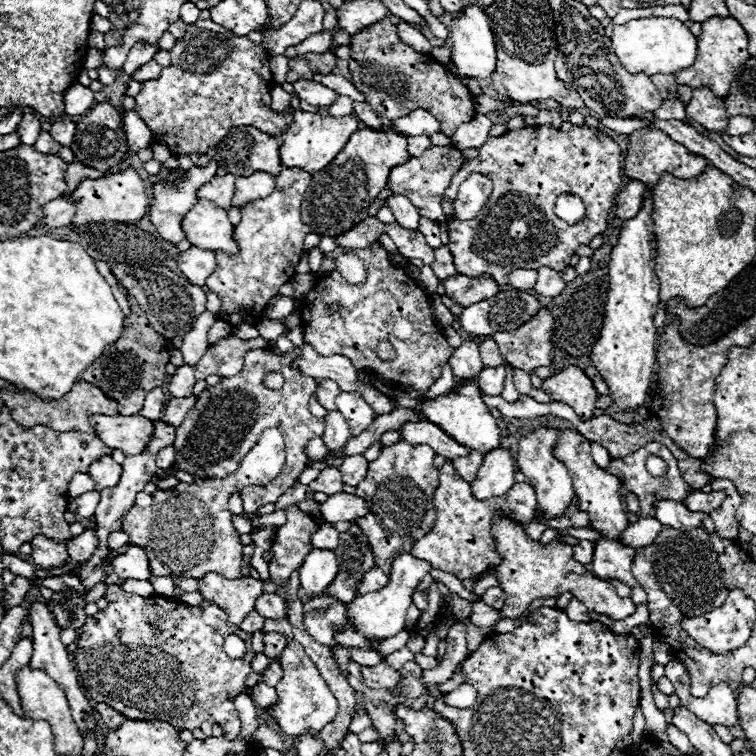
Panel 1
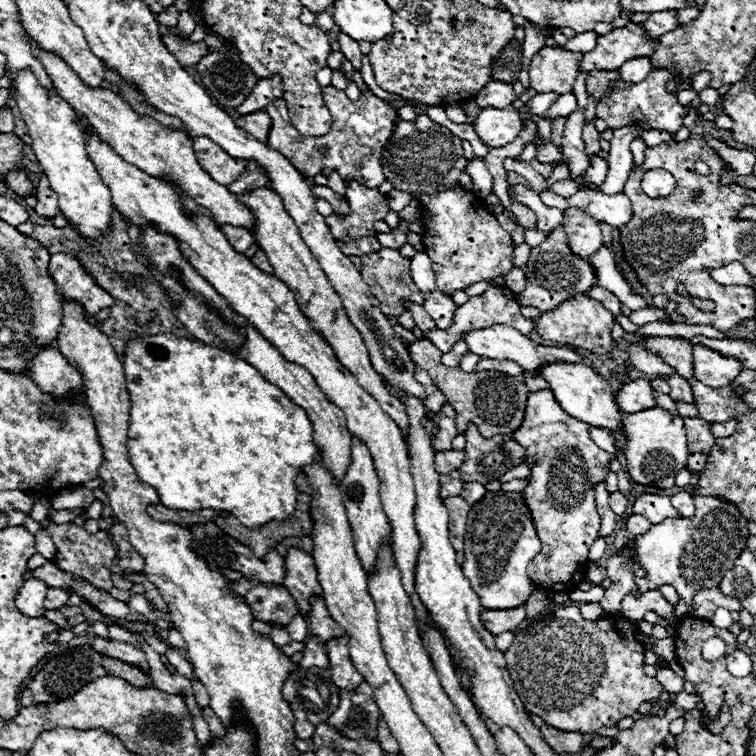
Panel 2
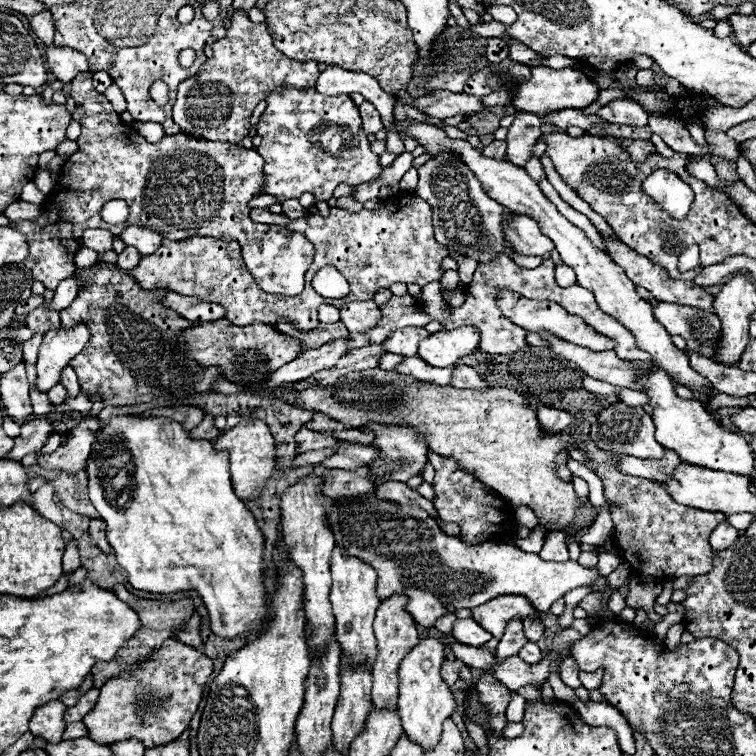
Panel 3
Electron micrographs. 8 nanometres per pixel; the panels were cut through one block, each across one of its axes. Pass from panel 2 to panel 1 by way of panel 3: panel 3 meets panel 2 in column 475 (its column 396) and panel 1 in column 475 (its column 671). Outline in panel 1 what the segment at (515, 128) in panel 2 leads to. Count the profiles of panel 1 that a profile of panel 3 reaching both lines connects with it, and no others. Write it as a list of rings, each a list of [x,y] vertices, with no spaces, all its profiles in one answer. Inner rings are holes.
[[[470,336],[468,340],[462,342],[462,346],[454,348],[454,354],[450,356],[450,366],[454,370],[454,376],[460,380],[468,380],[468,378],[476,378],[480,368],[484,368],[482,358],[480,358],[480,344],[476,342],[474,336]]]

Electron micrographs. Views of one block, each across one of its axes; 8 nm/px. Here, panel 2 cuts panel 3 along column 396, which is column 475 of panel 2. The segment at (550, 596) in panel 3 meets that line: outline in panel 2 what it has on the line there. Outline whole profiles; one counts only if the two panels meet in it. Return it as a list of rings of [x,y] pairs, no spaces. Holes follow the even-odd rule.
[[[486,492],[486,496],[472,506],[464,534],[462,570],[486,610],[510,610],[526,604],[536,588],[528,578],[526,566],[540,548],[540,538],[520,492]]]

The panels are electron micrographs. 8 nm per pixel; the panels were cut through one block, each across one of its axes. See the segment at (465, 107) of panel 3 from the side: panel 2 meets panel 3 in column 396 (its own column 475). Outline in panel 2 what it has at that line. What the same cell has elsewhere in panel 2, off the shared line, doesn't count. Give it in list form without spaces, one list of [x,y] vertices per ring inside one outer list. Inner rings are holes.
[[[488,82],[480,92],[474,94],[474,100],[480,108],[506,108],[510,106],[516,96],[512,92],[510,84],[496,84],[496,82]]]

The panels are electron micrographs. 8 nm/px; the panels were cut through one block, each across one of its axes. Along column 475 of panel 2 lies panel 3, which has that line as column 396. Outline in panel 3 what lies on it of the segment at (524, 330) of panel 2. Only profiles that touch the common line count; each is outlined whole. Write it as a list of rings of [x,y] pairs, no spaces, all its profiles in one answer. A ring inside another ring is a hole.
[[[392,296],[386,304],[380,306],[382,318],[372,332],[364,332],[360,336],[350,336],[350,348],[362,348],[370,344],[384,342],[394,330],[406,326],[426,326],[430,318],[418,308],[418,302],[412,296]],[[414,298],[414,302],[413,302]],[[412,304],[412,306],[408,306]]]

